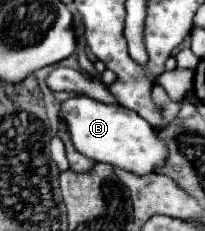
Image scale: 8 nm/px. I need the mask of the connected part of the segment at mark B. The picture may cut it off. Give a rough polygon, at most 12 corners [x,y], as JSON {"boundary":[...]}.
{"boundary":[[85,95],[61,103],[79,153],[135,175],[167,145],[135,111]]}

